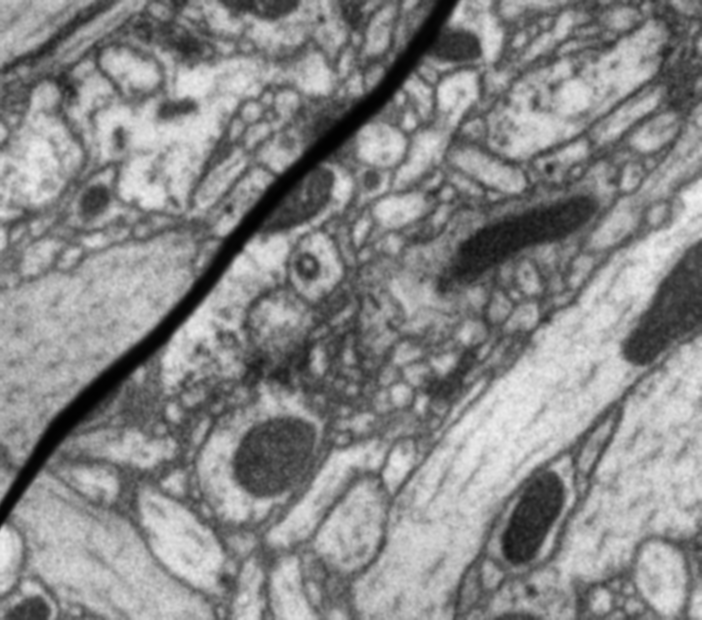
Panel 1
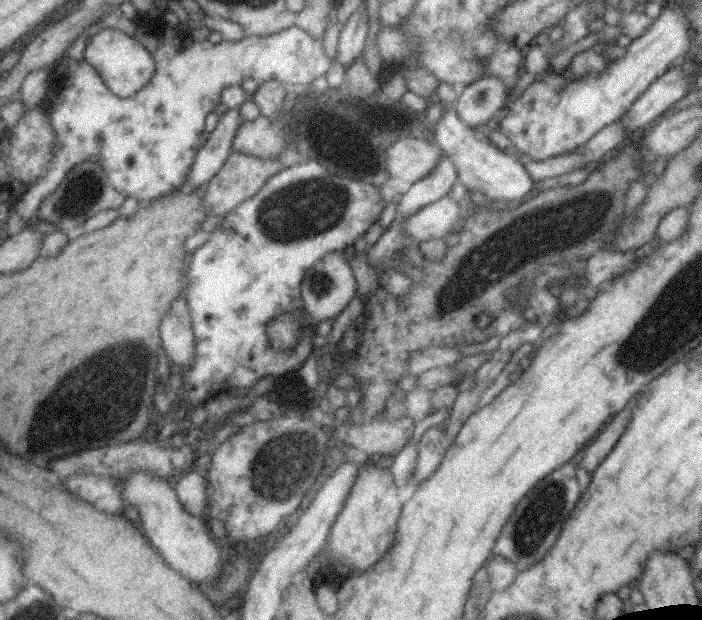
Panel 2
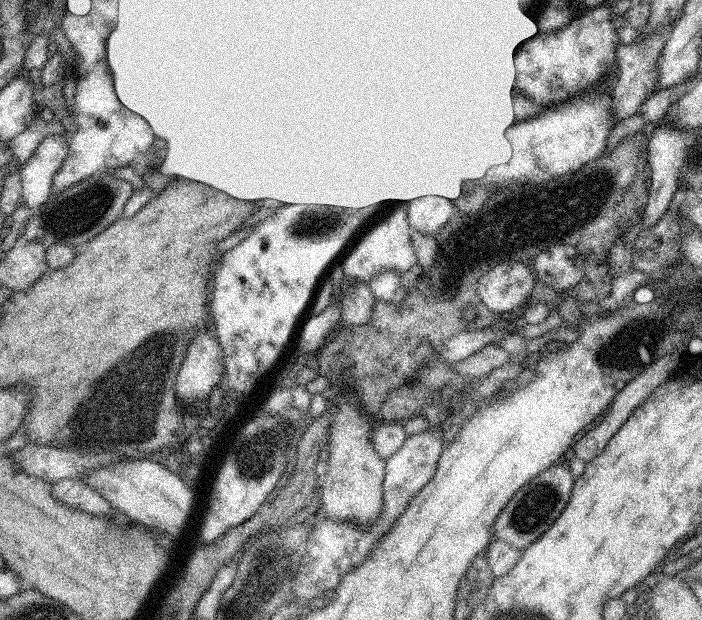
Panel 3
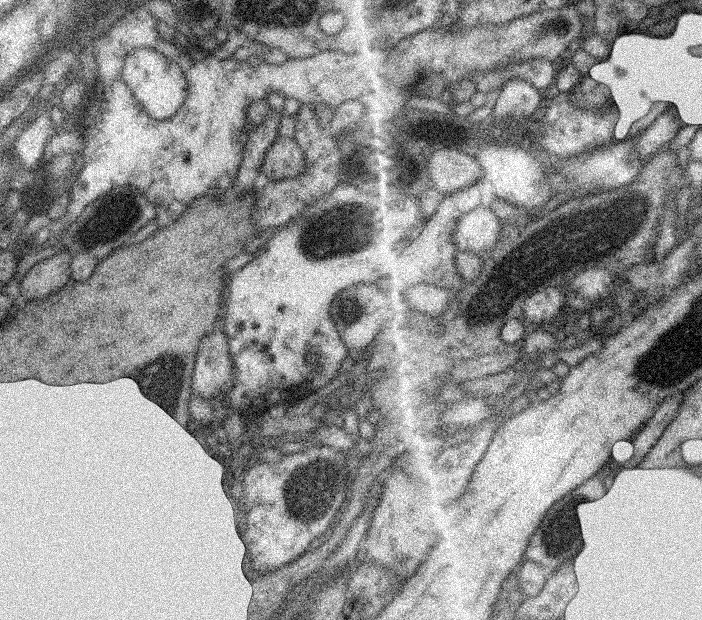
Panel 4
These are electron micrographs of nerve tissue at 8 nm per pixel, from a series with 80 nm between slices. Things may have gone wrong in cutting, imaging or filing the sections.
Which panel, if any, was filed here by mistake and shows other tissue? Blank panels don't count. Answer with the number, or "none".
none

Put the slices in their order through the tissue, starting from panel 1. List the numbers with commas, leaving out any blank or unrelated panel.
1, 2, 4, 3

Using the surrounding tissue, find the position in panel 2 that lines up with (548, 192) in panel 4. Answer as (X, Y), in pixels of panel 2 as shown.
(518, 182)

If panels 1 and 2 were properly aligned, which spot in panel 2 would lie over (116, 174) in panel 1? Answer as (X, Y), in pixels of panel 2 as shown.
(103, 162)

